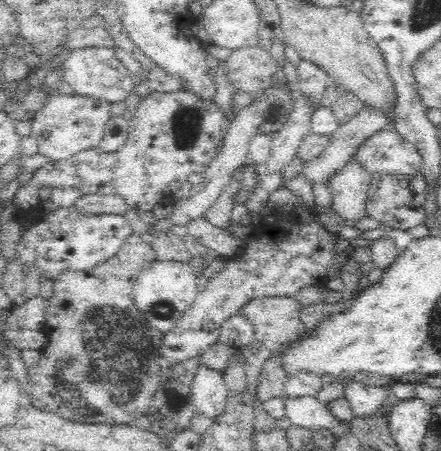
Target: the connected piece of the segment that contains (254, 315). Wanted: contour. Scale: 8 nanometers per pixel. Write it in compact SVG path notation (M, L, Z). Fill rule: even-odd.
M292 297L251 298L236 314L253 325L253 340L274 353L307 333L299 318L299 303Z

